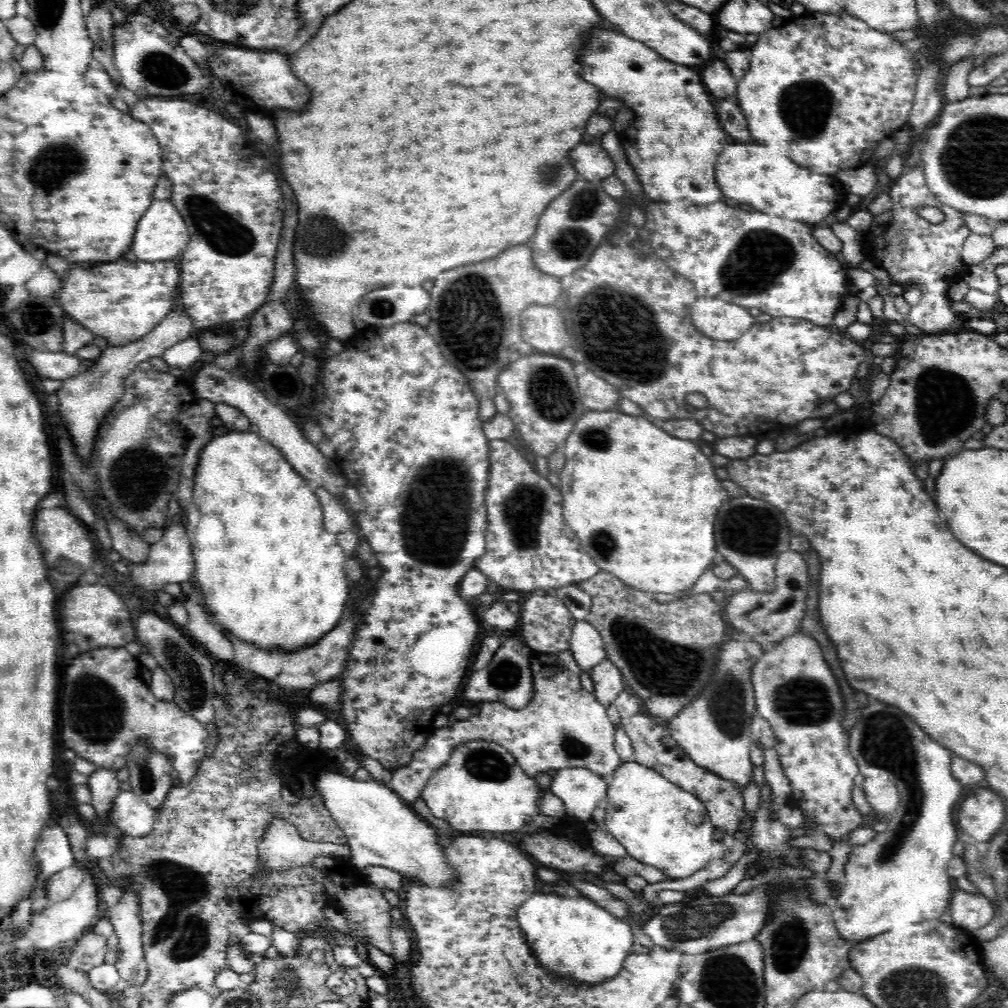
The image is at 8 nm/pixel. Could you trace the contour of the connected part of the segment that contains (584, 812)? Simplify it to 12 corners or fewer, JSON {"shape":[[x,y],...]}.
{"shape":[[564,768],[548,790],[567,815],[588,820],[609,786],[587,768]]}

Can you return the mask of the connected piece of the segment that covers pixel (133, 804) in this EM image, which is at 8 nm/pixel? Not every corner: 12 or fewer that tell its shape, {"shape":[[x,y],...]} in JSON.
{"shape":[[120,790],[108,824],[144,837],[156,812],[134,791]]}

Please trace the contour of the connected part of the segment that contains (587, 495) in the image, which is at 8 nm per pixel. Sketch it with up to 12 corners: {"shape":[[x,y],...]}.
{"shape":[[586,410],[566,524],[598,569],[686,595],[729,500],[690,440]]}

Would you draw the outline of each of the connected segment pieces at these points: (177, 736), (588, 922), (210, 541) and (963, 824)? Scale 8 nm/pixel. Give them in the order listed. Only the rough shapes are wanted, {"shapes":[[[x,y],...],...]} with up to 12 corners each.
{"shapes":[[[124,647],[77,655],[60,692],[66,748],[109,770],[138,741],[178,784],[211,749]],[[579,892],[531,894],[517,920],[560,980],[618,977],[630,925]],[[276,446],[200,454],[185,529],[228,634],[294,652],[348,555]],[[982,787],[962,800],[965,838],[989,841],[1004,824],[1002,798]]]}

